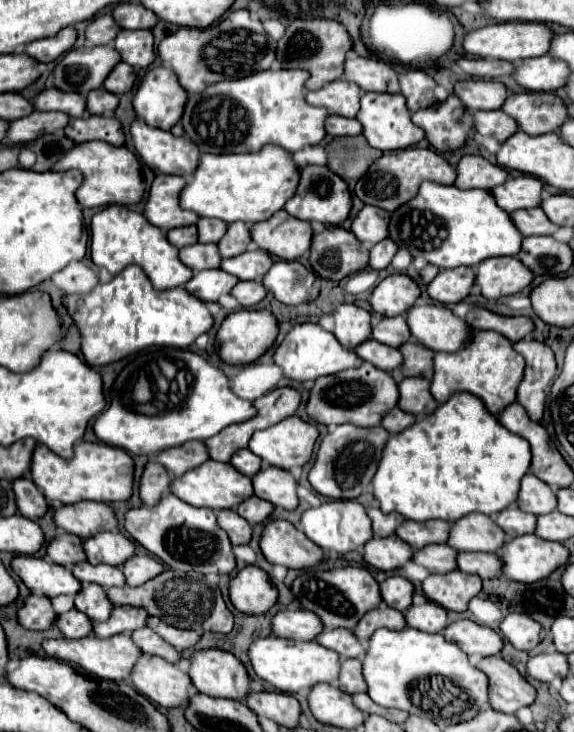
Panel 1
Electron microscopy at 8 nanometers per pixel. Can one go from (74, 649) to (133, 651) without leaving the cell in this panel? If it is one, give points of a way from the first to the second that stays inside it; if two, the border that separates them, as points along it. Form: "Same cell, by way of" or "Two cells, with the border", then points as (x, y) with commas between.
Same cell, by way of (106, 659)

